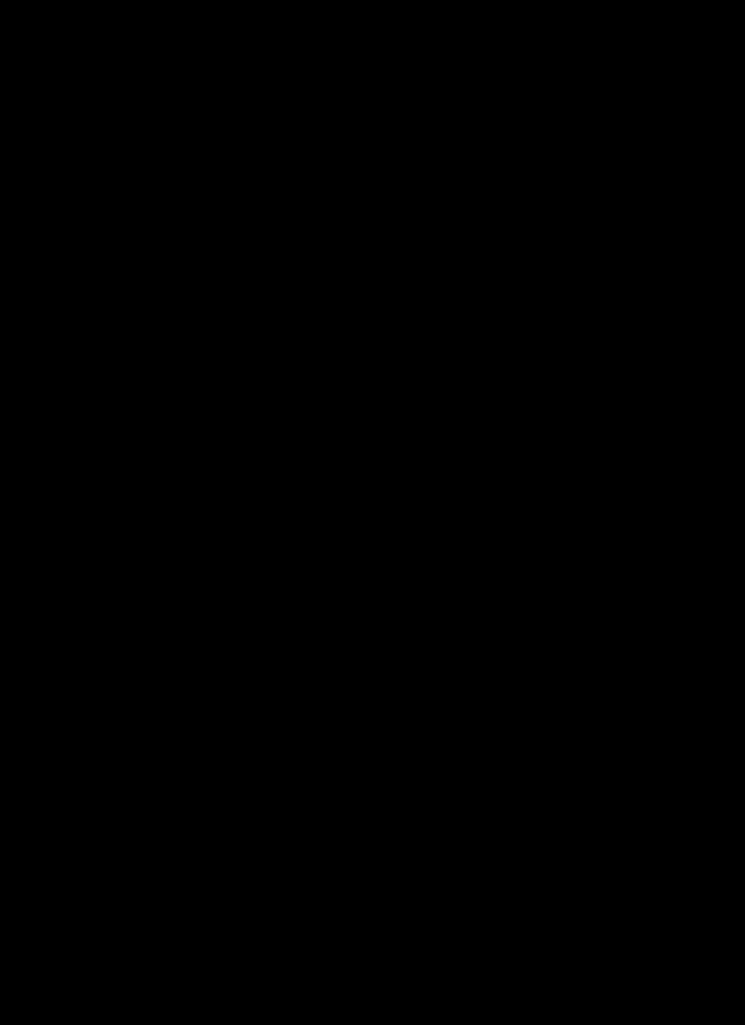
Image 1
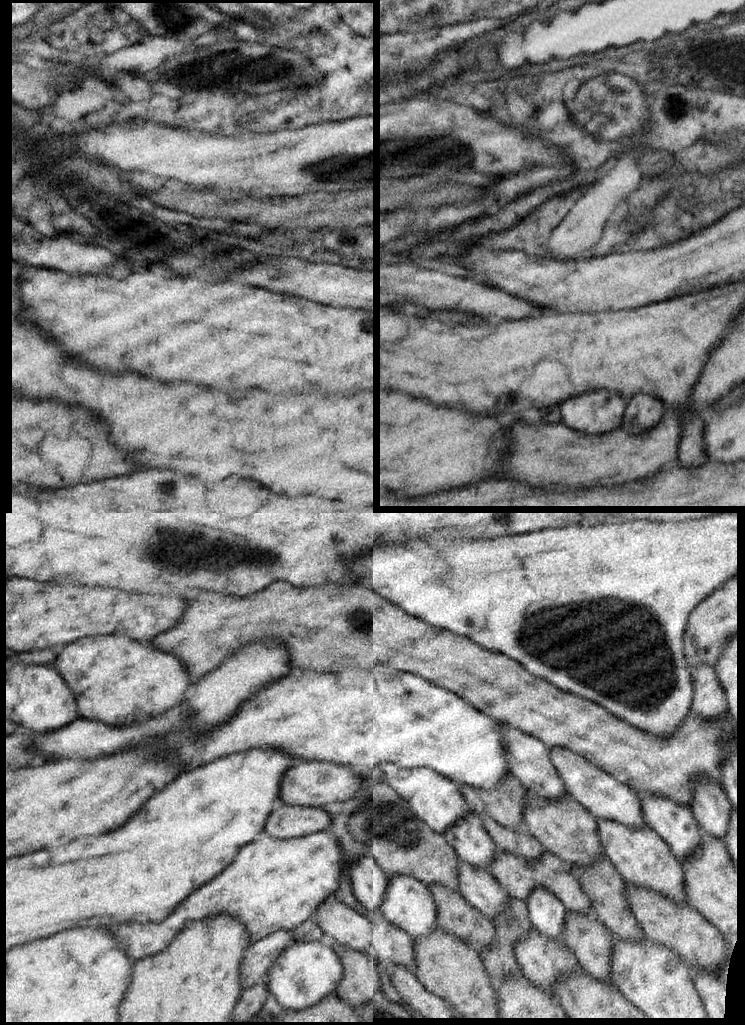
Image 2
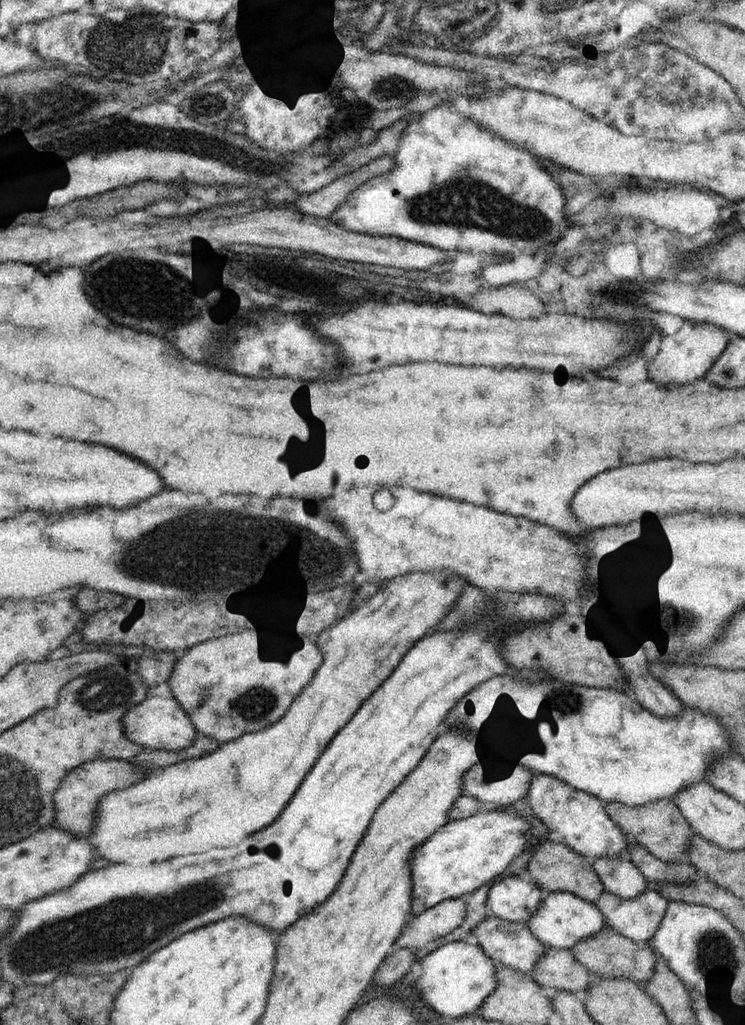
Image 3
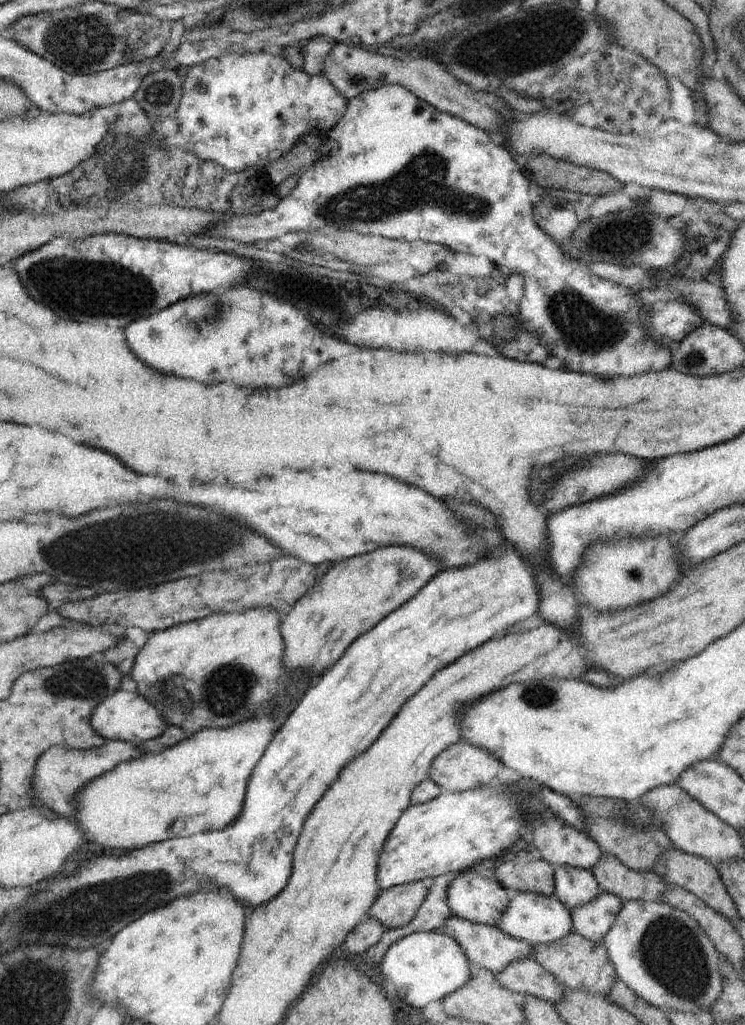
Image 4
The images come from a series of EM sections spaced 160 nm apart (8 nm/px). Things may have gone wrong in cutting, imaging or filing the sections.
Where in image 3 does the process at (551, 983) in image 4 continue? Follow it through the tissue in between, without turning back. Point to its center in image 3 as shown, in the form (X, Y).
(560, 970)

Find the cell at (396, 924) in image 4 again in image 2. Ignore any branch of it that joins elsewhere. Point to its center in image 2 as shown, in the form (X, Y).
(259, 957)

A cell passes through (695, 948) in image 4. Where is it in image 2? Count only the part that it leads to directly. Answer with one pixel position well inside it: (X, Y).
(547, 914)

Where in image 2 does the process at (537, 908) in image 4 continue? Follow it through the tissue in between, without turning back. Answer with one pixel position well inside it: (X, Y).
(408, 904)

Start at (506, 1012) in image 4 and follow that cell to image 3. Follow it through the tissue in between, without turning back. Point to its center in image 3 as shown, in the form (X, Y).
(519, 999)

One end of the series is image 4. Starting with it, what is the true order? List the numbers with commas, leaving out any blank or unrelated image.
4, 3, 2

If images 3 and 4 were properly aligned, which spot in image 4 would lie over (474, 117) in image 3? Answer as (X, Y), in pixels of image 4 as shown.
(425, 110)

